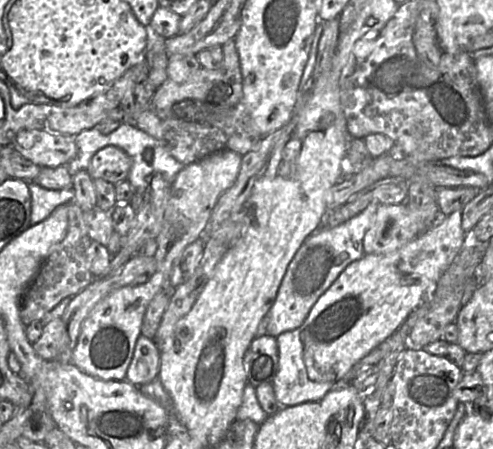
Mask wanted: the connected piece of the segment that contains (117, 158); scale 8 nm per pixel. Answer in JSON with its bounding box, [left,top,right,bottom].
[86,145,132,183]

